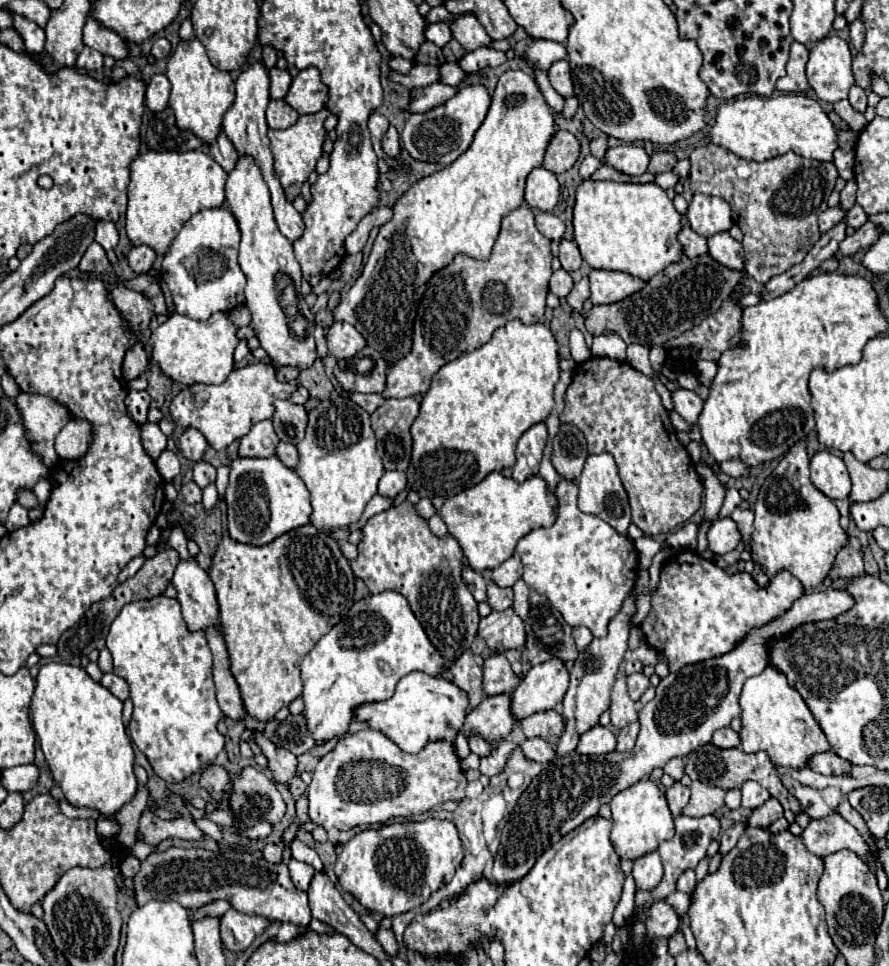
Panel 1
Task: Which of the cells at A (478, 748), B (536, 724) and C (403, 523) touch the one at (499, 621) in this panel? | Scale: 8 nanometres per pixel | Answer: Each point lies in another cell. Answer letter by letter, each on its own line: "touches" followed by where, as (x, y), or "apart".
A: apart
B: apart
C: touches (477, 626)

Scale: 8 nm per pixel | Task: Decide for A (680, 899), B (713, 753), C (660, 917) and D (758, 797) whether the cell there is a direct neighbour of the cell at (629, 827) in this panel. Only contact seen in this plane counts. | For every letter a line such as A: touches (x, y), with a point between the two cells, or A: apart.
A: apart
B: apart
C: apart
D: apart

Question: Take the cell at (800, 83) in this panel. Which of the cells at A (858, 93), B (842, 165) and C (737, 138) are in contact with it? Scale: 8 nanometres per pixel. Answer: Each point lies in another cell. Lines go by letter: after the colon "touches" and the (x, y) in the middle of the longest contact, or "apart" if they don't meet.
A: apart
B: apart
C: touches (790, 93)

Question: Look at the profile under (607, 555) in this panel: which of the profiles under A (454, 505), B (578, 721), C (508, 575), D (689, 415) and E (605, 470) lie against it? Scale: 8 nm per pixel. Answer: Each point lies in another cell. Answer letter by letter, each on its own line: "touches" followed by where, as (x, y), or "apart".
A: touches (541, 527)
B: touches (614, 615)
C: touches (521, 563)
D: apart
E: touches (595, 514)

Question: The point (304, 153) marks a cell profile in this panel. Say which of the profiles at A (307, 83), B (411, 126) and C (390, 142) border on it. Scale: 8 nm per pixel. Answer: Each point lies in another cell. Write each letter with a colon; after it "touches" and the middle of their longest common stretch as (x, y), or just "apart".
A: touches (313, 112)
B: apart
C: apart

